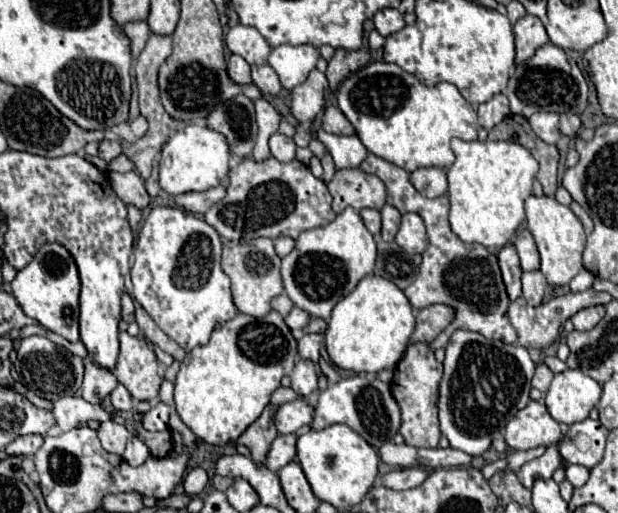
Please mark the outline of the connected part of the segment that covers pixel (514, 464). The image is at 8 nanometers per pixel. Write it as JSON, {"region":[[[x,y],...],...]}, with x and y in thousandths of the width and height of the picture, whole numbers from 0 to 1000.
{"region":[[[867,871],[867,875],[858,875],[858,879],[835,879],[835,883],[822,887],[822,910],[819,910],[819,918],[822,914],[825,918],[838,918],[851,899],[861,899],[861,895],[867,895],[867,891],[880,887],[880,883],[883,883],[883,871]]]}

